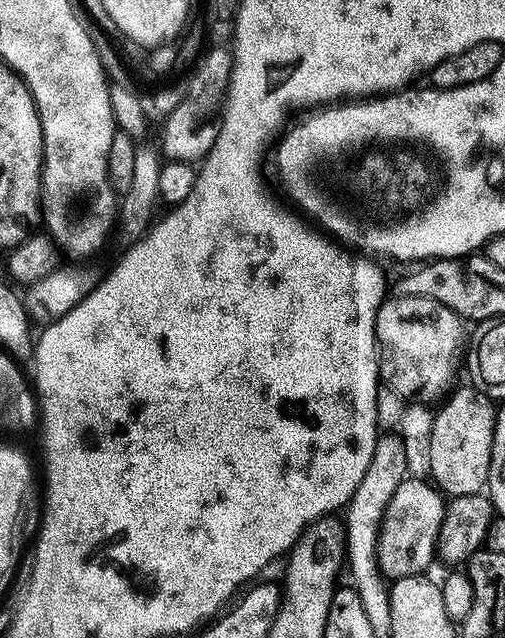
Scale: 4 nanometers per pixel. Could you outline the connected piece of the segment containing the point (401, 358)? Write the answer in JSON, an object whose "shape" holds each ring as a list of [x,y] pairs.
{"shape":[[[394,296],[383,301],[374,321],[381,381],[411,403],[433,404],[445,399],[455,385],[458,365],[461,367],[464,362],[468,330],[466,334],[462,326],[465,326],[463,319],[436,300]]]}

